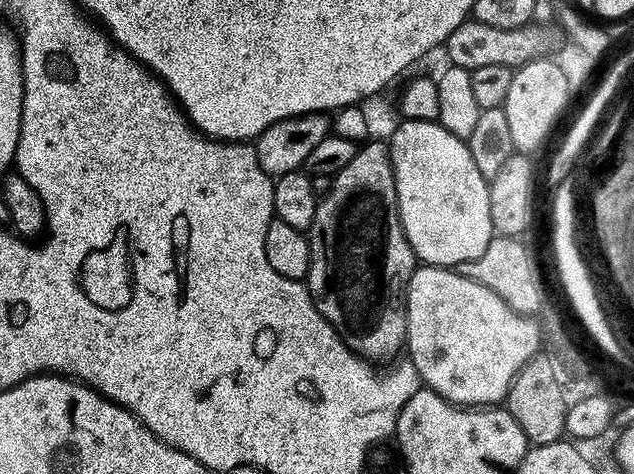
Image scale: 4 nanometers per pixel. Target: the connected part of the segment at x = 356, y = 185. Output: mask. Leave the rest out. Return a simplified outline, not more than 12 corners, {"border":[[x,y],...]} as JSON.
{"border":[[385,141],[329,179],[304,279],[347,348],[406,340],[414,249]]}

